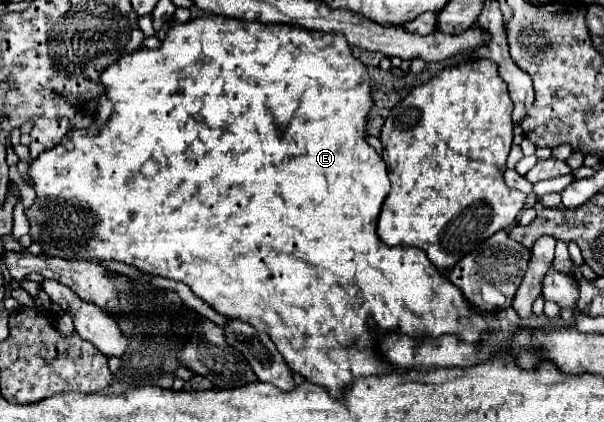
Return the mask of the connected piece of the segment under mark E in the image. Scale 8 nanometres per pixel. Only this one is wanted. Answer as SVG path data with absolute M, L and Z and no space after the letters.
M201 16L169 28L161 48L143 48L141 52L123 56L105 68L101 82L107 88L105 96L85 106L87 110L95 110L97 124L87 130L71 130L61 144L43 152L29 168L37 198L35 204L25 210L25 216L35 226L29 234L41 244L43 254L67 260L117 260L149 274L185 282L219 314L239 318L259 332L267 332L289 364L289 370L325 388L333 400L345 398L345 388L349 388L355 378L395 372L395 366L381 358L377 348L379 334L395 332L411 338L439 338L453 334L465 342L481 342L481 338L491 332L483 316L479 316L465 296L461 296L461 288L449 284L449 278L427 260L421 248L391 248L377 236L377 216L385 196L389 194L389 178L383 158L365 140L367 116L373 108L371 80L363 62L351 54L345 36L297 28L291 24L261 24L227 16Z

